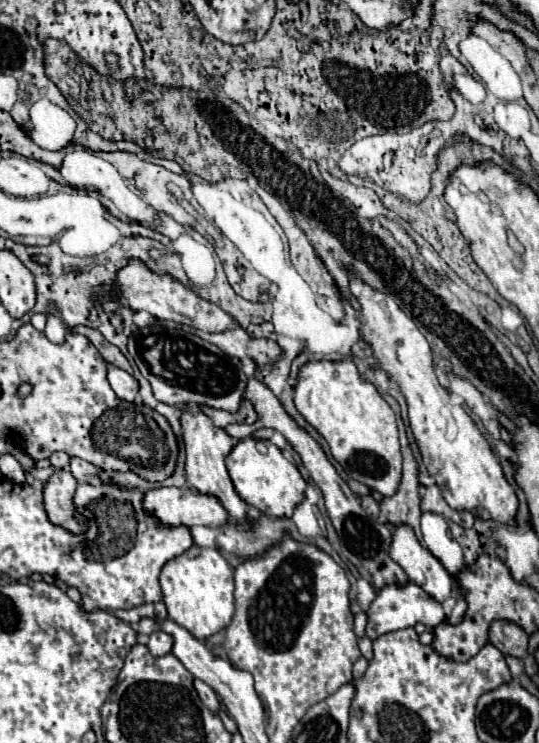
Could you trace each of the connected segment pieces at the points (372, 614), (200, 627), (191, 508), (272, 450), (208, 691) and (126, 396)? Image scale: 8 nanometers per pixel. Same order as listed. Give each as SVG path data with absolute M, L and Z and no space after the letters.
M411 580L407 584L389 584L377 592L377 598L367 608L367 636L375 640L377 636L415 626L417 622L423 622L427 628L433 628L443 620L445 612L441 604L437 604L437 600L433 600L421 586L413 584Z
M193 544L183 556L177 556L163 566L159 582L169 618L199 640L223 630L233 618L233 568L217 548L201 548Z
M153 488L145 492L143 506L169 526L185 524L191 528L203 524L219 528L227 522L227 512L215 496L201 496L201 492L193 492L191 488Z
M249 436L245 440L239 440L237 446L231 450L231 454L227 456L227 470L229 470L229 476L231 476L239 496L263 514L293 516L295 506L303 500L307 482L303 480L303 476L299 474L295 464L289 462L283 456L283 452L269 440L267 440L267 454L261 454L257 450L255 438Z
M193 680L193 684L195 684L195 690L199 692L199 698L201 698L201 702L209 708L209 710L213 710L213 712L217 712L219 708L221 708L221 704L219 704L219 698L217 698L217 694L213 692L213 688L209 688L203 680Z
M109 366L107 368L107 378L109 378L109 384L111 384L111 388L115 390L115 394L119 398L123 398L127 402L133 402L137 390L139 390L139 384L137 384L137 380L131 374L127 374L121 368Z

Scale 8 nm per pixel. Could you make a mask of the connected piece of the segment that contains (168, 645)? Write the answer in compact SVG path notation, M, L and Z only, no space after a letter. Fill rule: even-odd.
M153 632L149 636L149 642L147 642L147 648L153 656L165 656L171 652L173 648L173 638L165 632Z

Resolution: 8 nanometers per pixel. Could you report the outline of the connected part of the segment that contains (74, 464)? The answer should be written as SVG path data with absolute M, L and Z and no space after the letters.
M71 458L69 468L71 468L73 476L75 476L79 482L85 482L87 476L95 476L95 472L97 472L93 464L89 464L87 460L81 460L81 458Z

